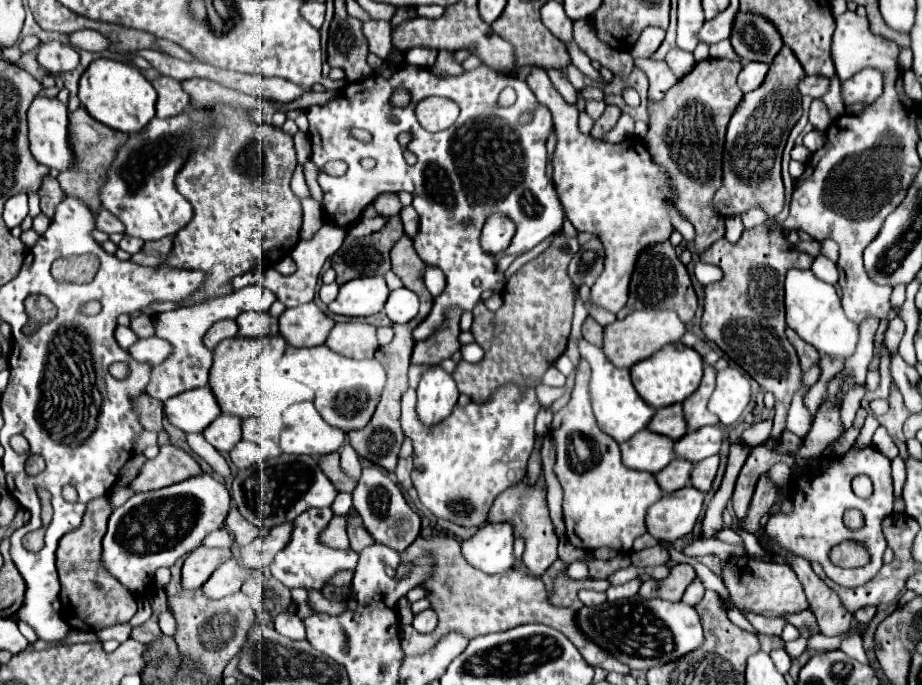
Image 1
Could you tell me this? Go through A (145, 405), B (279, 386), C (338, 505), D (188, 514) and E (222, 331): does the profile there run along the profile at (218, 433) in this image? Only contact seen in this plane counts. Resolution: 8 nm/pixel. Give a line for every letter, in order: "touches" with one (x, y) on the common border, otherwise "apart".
A: apart
B: touches (231, 414)
C: apart
D: apart
E: apart

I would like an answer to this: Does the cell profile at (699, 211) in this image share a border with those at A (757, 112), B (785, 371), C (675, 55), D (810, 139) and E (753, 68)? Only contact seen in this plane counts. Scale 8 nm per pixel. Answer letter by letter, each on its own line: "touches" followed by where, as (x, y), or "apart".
A: touches (722, 161)
B: touches (710, 245)
C: touches (688, 71)
D: apart
E: touches (736, 79)

